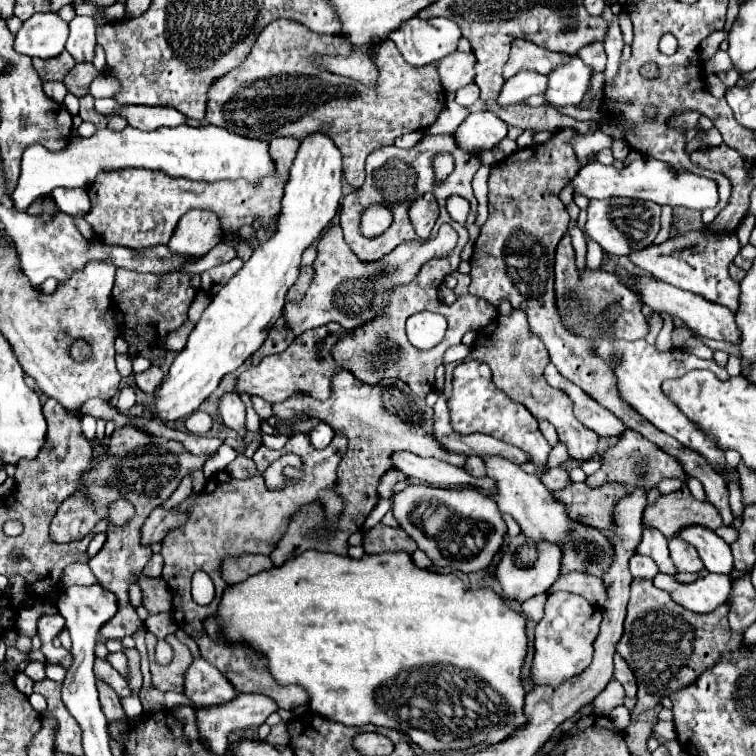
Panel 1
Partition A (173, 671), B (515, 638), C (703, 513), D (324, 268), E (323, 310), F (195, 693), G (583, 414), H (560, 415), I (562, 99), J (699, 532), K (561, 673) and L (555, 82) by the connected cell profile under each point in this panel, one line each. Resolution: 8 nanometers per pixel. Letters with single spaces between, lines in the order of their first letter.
A
B
C
D E
F
G
H
I L
J
K

